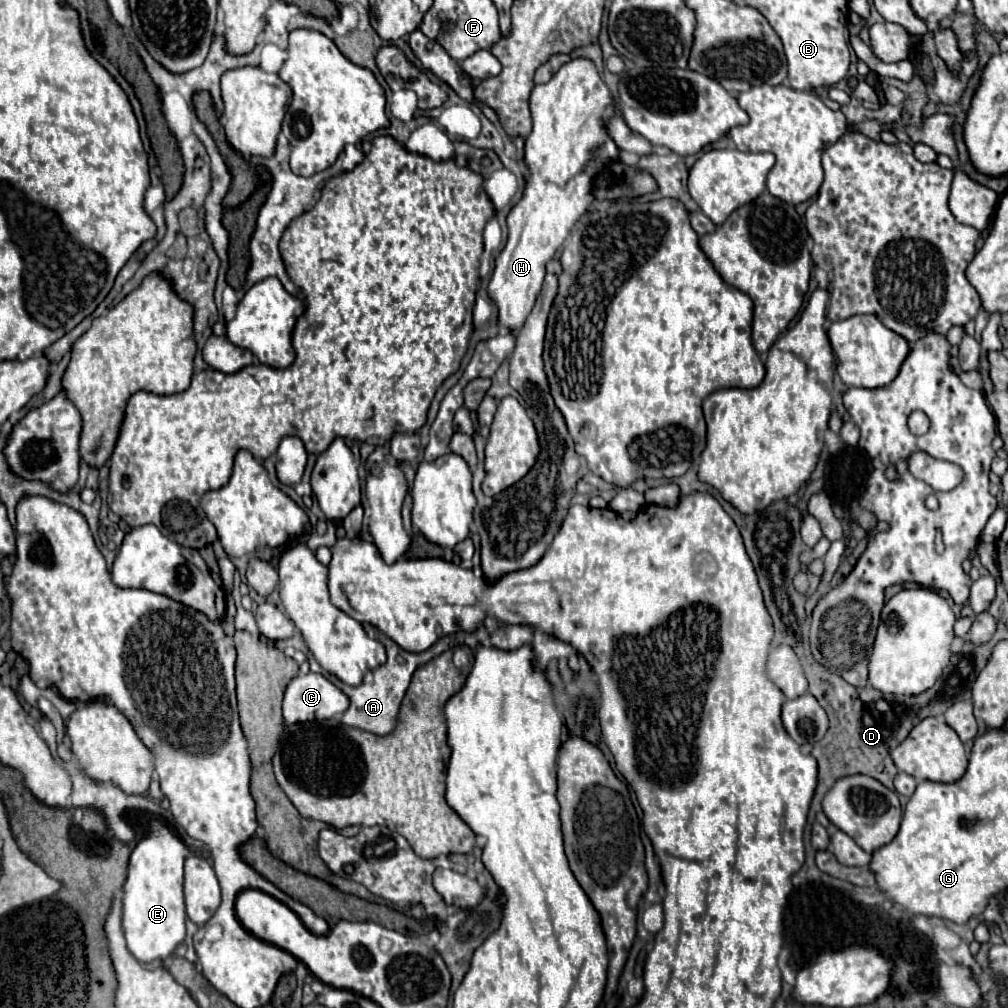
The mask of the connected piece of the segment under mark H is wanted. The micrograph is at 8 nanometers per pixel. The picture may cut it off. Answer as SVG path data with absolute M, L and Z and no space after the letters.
M577 57L565 63L547 83L535 85L531 93L531 119L533 131L525 141L525 163L529 167L529 181L521 201L507 215L507 243L495 261L495 271L489 283L489 297L497 303L499 321L517 333L529 315L537 293L545 279L545 263L565 243L577 219L593 203L593 181L611 161L621 161L615 141L607 133L607 125L615 115L611 89L599 77L595 63L587 57Z

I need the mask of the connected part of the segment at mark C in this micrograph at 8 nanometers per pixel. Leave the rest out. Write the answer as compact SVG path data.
M319 673L295 677L285 691L283 717L289 723L329 719L349 707L349 697Z

